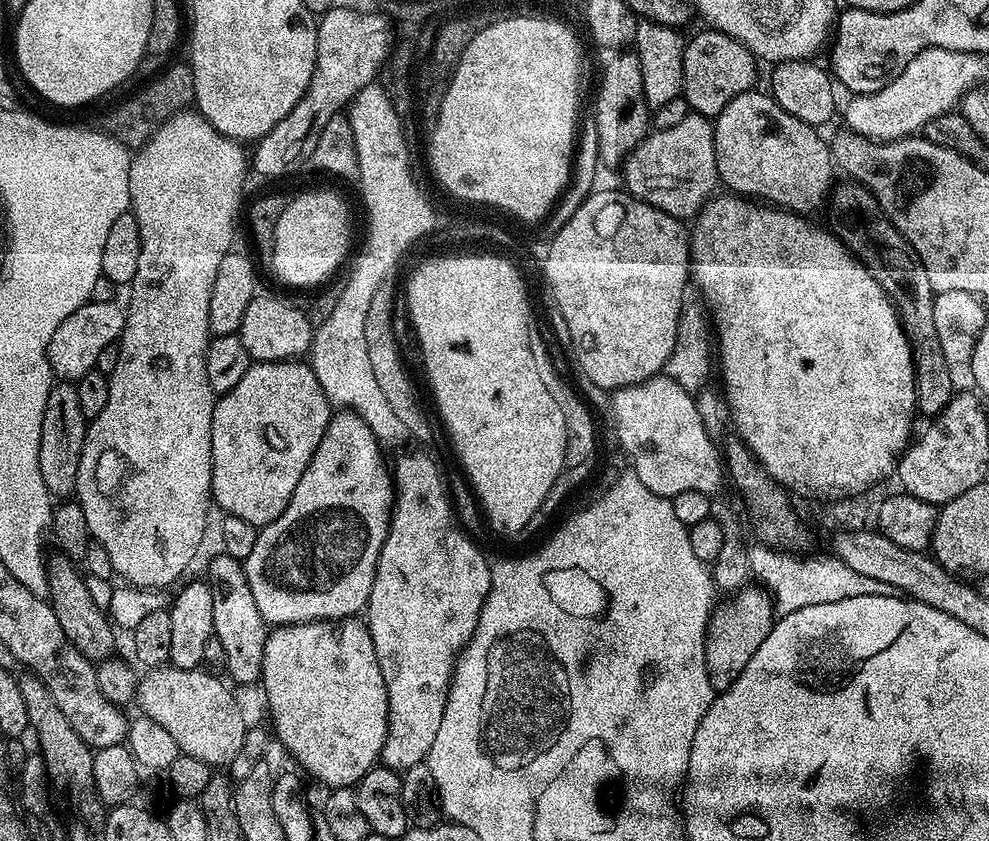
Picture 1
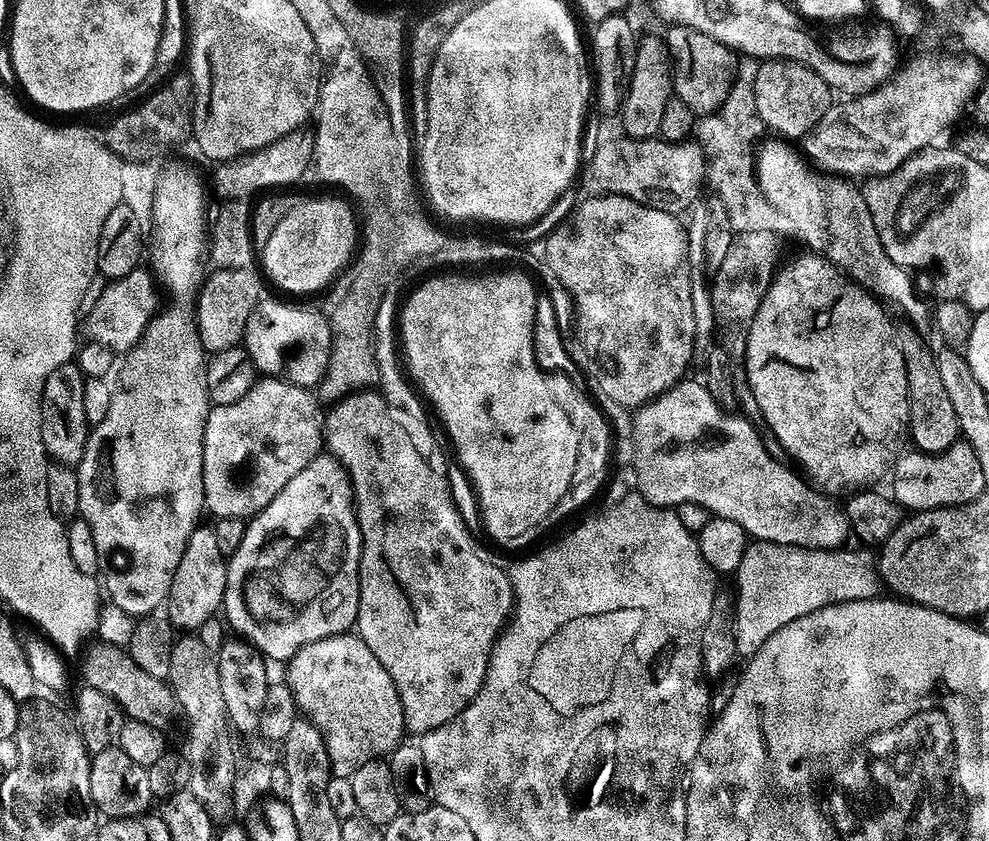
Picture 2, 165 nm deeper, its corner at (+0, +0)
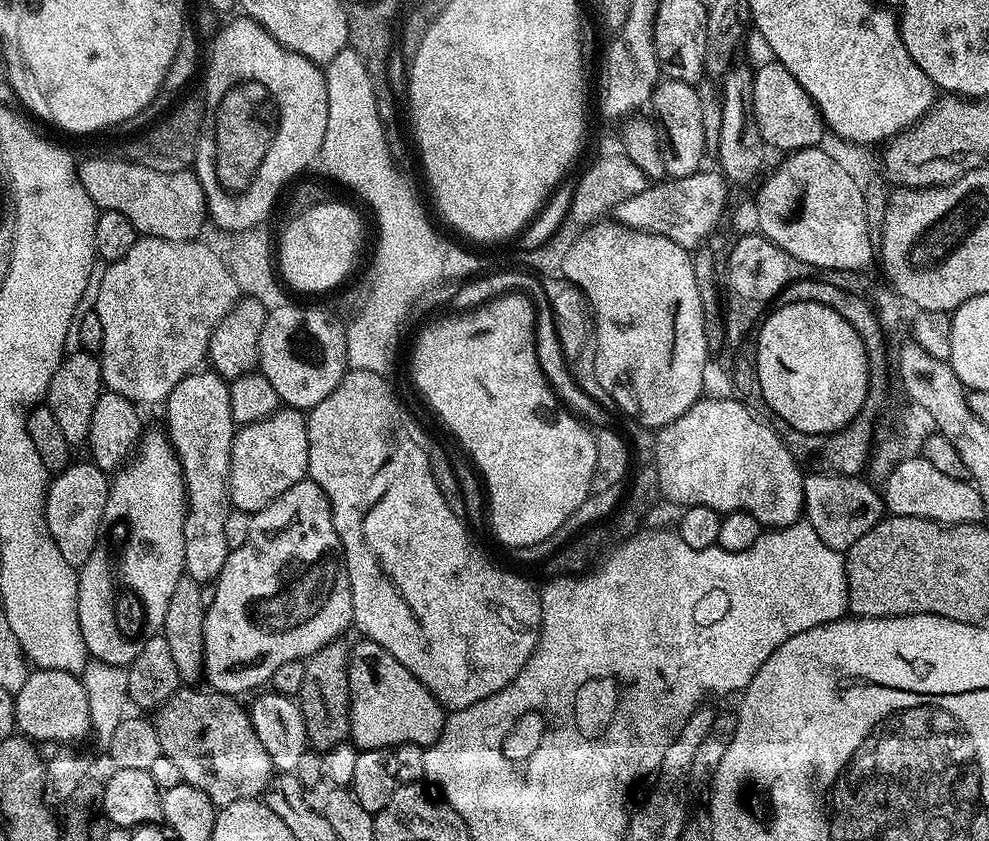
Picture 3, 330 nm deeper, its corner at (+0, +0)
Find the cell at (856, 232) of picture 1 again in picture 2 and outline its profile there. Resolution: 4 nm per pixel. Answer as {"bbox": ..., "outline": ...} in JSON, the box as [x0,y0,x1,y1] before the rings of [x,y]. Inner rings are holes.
{"bbox":[895,326,961,454],"outline":[[[910,326],[895,333],[896,345],[906,366],[908,383],[908,434],[915,451],[939,454],[961,439],[958,426],[958,414],[954,414],[954,405],[950,402],[946,390],[942,387],[942,378],[938,378],[938,366],[934,366],[932,352],[924,345],[919,332]]]}

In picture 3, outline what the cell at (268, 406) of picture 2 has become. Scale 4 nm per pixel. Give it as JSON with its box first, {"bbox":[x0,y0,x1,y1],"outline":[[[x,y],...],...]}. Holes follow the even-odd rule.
{"bbox":[228,406,308,512],"outline":[[[281,406],[268,416],[243,425],[233,435],[232,453],[228,470],[228,498],[231,507],[237,512],[261,512],[274,498],[278,498],[290,486],[308,476],[308,422],[305,413],[299,408]]]}

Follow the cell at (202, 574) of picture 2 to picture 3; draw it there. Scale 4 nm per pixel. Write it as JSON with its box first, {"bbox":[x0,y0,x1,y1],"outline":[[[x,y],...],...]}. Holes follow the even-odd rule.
{"bbox":[166,370,234,586],"outline":[[[197,370],[182,378],[166,399],[168,429],[184,470],[188,491],[188,512],[184,523],[184,570],[187,579],[208,586],[219,576],[230,549],[226,546],[226,518],[230,511],[228,470],[234,425],[230,396],[224,377],[211,370]]]}

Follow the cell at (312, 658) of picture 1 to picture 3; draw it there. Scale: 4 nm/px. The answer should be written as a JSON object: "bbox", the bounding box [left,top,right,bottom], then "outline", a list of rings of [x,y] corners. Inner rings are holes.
{"bbox":[348,639,446,749],"outline":[[[357,639],[348,661],[348,730],[357,749],[395,749],[398,744],[430,745],[440,736],[446,719],[445,709],[432,697],[394,654],[382,650],[378,642]]]}

